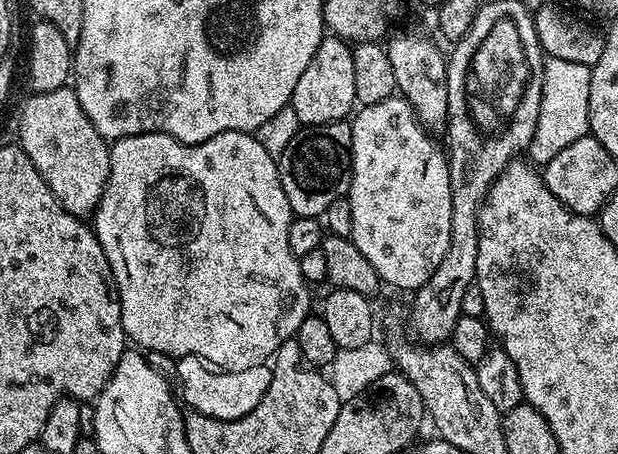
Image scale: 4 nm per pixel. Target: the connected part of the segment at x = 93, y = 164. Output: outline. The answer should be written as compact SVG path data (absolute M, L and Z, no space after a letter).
M64 86L57 91L42 91L30 96L17 115L16 142L21 150L27 153L30 163L49 186L49 192L53 194L54 200L68 214L78 217L85 217L85 214L88 216L96 208L109 177L110 144L84 115L76 90Z

